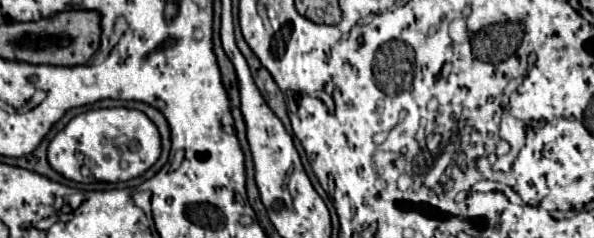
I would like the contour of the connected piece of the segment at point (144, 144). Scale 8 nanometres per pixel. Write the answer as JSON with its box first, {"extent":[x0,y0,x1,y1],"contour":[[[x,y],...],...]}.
{"extent":[47,107,161,183],"contour":[[[113,107],[75,115],[47,147],[49,165],[77,183],[119,183],[143,175],[161,155],[161,137],[155,123],[137,109]]]}

